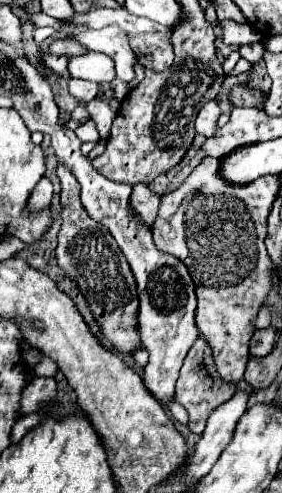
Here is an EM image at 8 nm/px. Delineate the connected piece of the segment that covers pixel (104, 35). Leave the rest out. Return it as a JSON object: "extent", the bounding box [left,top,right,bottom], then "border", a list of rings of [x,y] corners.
{"extent":[76,26,138,82],"border":[[[112,26],[112,28],[82,32],[82,34],[76,36],[76,40],[80,44],[84,44],[88,50],[108,54],[114,60],[116,76],[122,82],[130,82],[134,78],[134,66],[136,66],[138,58],[130,48],[124,30]]]}

